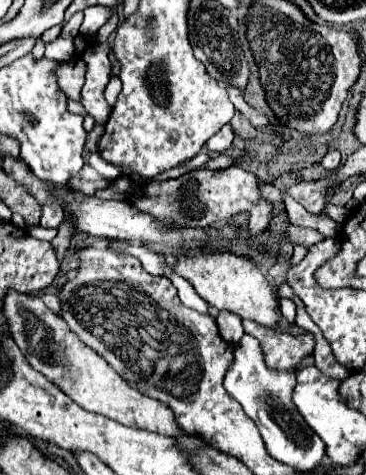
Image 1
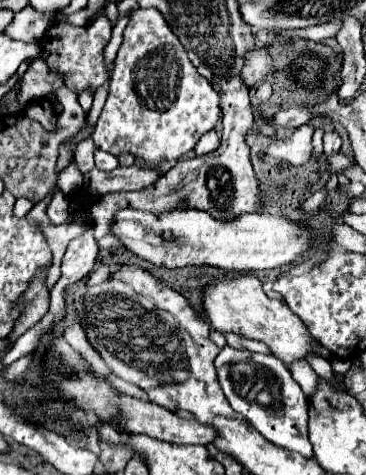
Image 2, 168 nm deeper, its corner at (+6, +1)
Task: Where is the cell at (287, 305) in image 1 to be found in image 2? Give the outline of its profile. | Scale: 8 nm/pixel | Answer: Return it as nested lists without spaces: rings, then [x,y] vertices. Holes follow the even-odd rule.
[[[295,360],[289,364],[289,370],[295,376],[295,380],[299,382],[299,386],[303,388],[303,392],[311,394],[311,390],[317,384],[317,374],[311,370],[311,366],[305,360]]]

